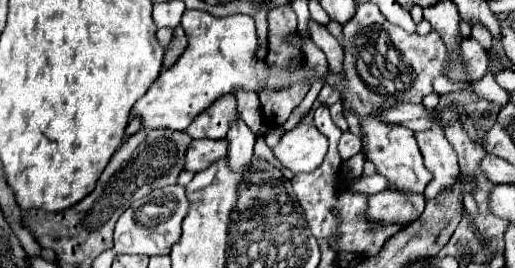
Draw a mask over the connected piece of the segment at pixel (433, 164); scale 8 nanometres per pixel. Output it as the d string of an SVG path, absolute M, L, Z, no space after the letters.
M434 122L434 130L414 132L414 136L424 156L426 168L434 174L434 180L426 186L424 196L436 198L442 190L448 190L456 182L456 176L460 172L456 152L446 140L444 128L438 126L438 122Z

